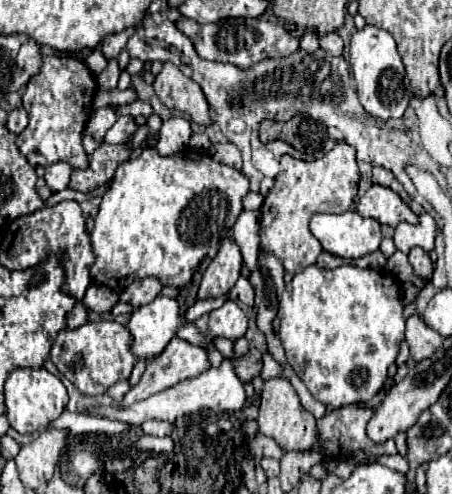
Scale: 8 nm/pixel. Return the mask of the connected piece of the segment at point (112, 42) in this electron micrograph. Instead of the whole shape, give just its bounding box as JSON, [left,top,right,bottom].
[102,28,136,60]

